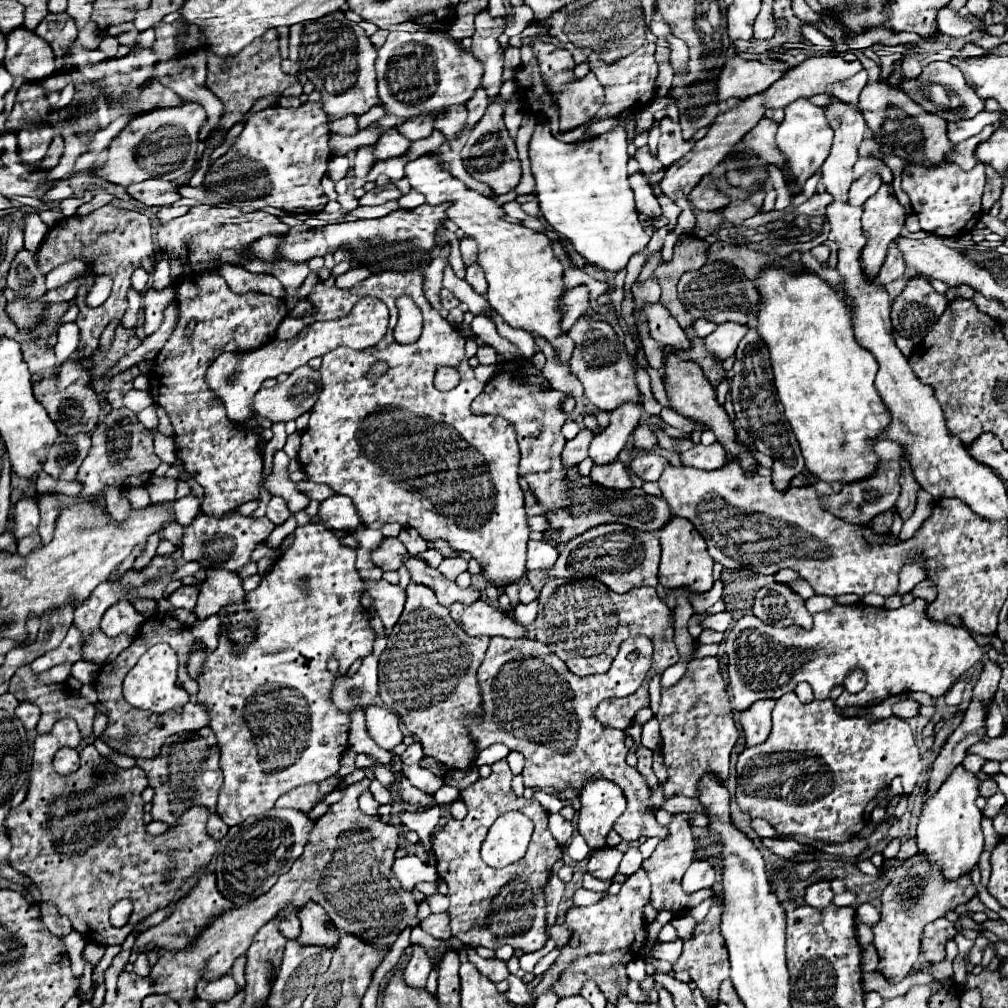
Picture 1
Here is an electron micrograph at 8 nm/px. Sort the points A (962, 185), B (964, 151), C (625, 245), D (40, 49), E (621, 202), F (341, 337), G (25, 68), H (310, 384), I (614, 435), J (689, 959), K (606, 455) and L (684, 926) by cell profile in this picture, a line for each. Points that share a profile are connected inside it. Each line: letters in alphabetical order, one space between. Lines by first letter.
A
B
C E
D G
F
H
I K
J
L

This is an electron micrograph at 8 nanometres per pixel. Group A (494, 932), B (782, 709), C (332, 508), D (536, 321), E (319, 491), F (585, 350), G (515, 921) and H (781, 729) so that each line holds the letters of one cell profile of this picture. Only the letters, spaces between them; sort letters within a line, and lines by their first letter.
A G
B H
C
D
E
F

